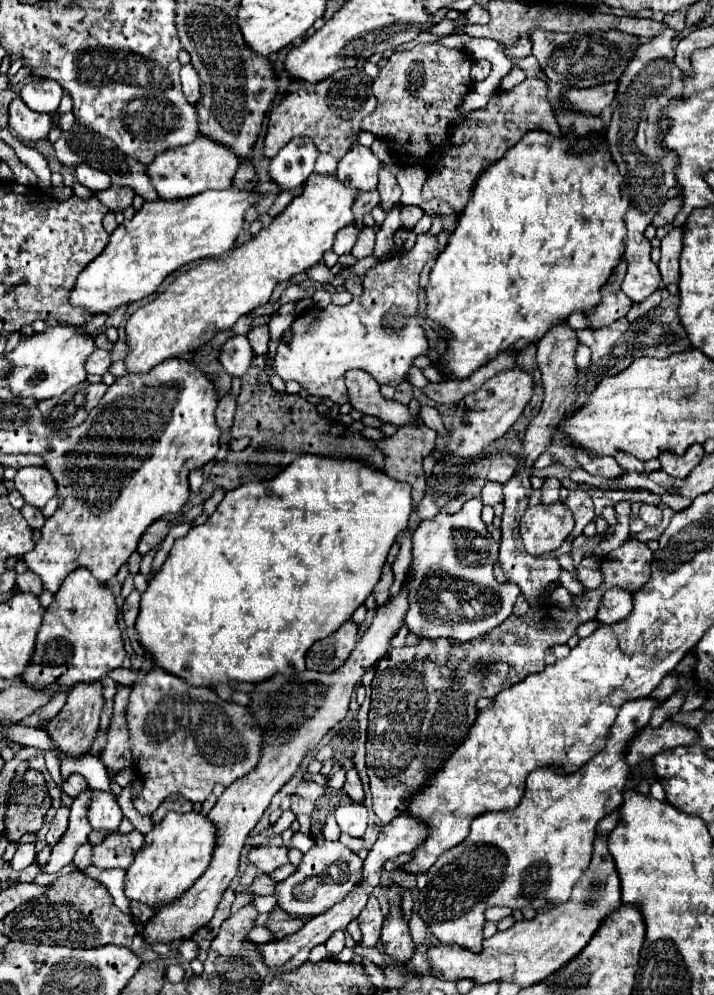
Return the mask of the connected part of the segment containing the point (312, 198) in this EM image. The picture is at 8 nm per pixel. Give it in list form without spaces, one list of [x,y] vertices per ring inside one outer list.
[[[313,173],[299,197],[295,197],[281,215],[277,215],[269,227],[261,229],[253,239],[245,241],[237,249],[233,249],[227,257],[223,259],[205,259],[197,267],[181,273],[163,293],[159,293],[153,301],[137,309],[127,325],[127,355],[125,355],[125,367],[127,373],[139,375],[139,373],[149,373],[155,365],[163,363],[165,359],[171,357],[181,357],[185,353],[195,353],[199,347],[209,343],[215,333],[223,329],[231,329],[235,321],[253,311],[255,307],[265,305],[271,299],[271,293],[275,289],[275,283],[289,281],[293,275],[303,273],[311,265],[319,263],[323,253],[333,247],[335,233],[347,225],[355,223],[353,217],[353,203],[355,203],[357,191],[353,187],[343,185],[337,175],[317,175]]]

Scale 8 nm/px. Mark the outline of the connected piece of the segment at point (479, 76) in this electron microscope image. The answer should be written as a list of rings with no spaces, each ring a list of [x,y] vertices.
[[[485,59],[475,61],[473,67],[471,67],[471,79],[473,81],[483,81],[489,73],[491,73],[491,63],[485,61]]]

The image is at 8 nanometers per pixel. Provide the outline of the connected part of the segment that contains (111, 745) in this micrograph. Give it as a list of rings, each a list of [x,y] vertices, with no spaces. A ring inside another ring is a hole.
[[[119,685],[115,695],[115,711],[109,725],[109,739],[103,751],[101,761],[109,771],[119,771],[131,767],[131,747],[129,747],[129,729],[127,729],[127,703],[131,687]]]

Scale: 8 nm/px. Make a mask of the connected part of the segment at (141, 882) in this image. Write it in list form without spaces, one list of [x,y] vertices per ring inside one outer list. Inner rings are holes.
[[[169,811],[163,821],[145,835],[145,845],[139,849],[133,865],[127,869],[125,895],[145,905],[175,901],[205,873],[215,851],[217,831],[219,829],[215,829],[215,823],[201,811]]]

